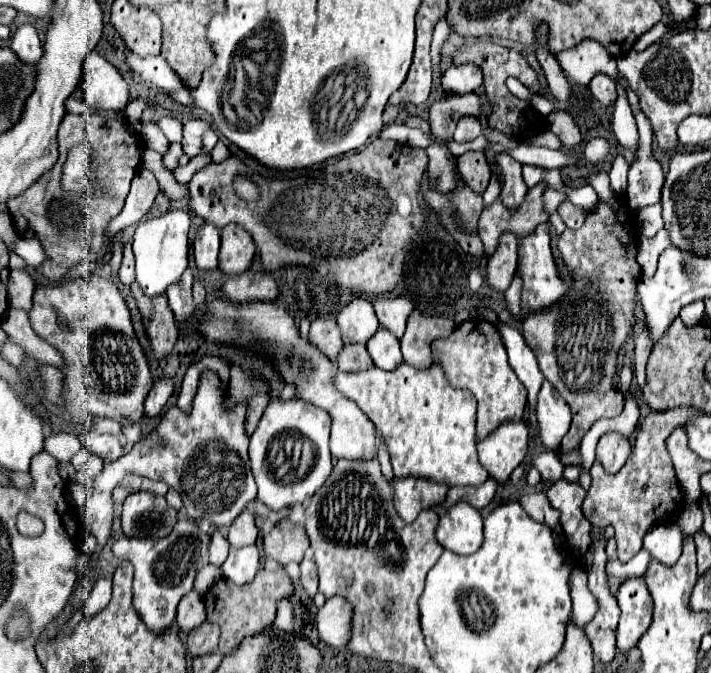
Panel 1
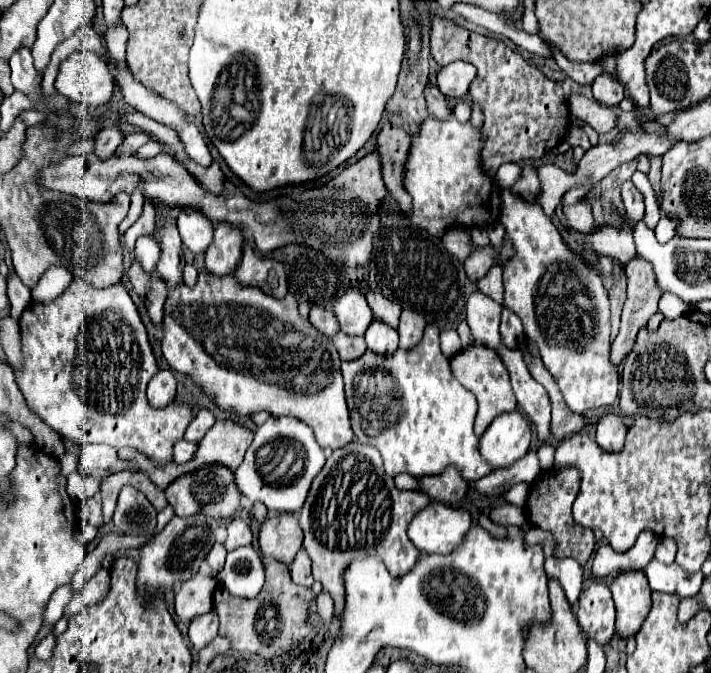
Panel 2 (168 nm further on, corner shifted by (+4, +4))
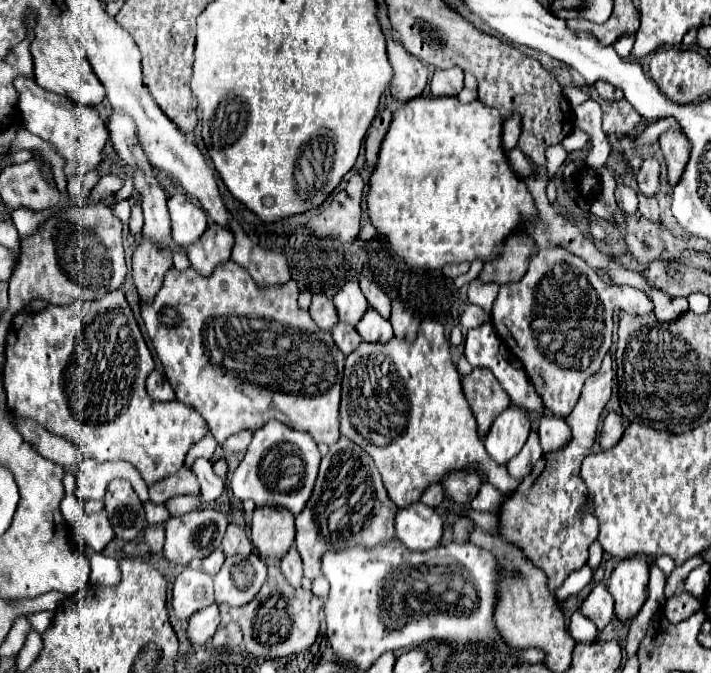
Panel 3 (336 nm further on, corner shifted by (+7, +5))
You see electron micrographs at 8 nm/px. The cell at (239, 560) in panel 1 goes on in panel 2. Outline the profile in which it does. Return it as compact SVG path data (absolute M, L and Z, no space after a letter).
M243 546L227 554L223 570L217 574L219 582L229 588L233 596L253 598L263 586L263 564L253 546Z

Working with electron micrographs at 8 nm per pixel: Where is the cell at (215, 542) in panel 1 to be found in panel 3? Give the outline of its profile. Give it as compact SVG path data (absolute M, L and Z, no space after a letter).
M216 549L212 551L208 557L202 559L202 569L208 573L208 575L216 575L220 569L222 569L222 563L224 563L224 553L222 549Z

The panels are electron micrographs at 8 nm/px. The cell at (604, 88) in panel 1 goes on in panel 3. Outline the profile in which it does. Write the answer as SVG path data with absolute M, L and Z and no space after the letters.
M606 81L594 83L594 89L598 91L598 95L600 95L602 99L608 99L608 101L620 101L620 99L624 99L622 91L618 91L614 85L610 85L610 83L606 83Z

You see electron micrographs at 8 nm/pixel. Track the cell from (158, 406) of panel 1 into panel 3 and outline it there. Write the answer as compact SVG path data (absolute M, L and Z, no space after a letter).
M152 371L146 379L146 391L154 401L172 401L174 391L168 383L168 379L160 371Z

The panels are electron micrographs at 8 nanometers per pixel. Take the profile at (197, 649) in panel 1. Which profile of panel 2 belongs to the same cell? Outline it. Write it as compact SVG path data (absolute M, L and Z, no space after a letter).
M207 612L205 616L197 616L197 620L191 620L189 624L189 642L195 650L201 650L217 636L219 620L215 612Z

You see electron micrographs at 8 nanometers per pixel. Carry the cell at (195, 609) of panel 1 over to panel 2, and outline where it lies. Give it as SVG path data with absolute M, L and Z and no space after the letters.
M193 576L187 580L175 596L175 614L183 624L189 624L195 616L201 616L213 608L215 580L211 576Z

